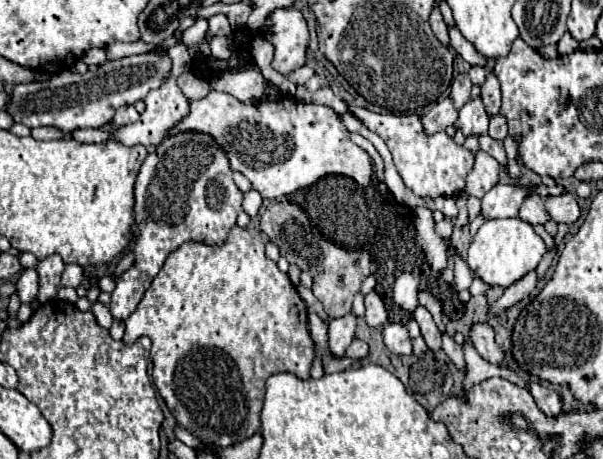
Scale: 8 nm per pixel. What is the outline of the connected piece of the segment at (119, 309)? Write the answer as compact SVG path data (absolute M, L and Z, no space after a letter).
M180 133L180 135L164 139L156 147L156 151L144 159L140 173L136 177L134 197L136 197L134 223L138 233L134 243L134 265L116 279L116 289L110 301L110 311L114 319L120 319L120 321L128 319L136 311L142 295L146 293L146 289L150 287L158 271L162 269L162 263L166 261L166 257L174 253L182 243L194 241L194 243L206 243L212 247L226 243L226 235L236 225L236 217L238 217L238 211L242 209L244 195L232 181L232 169L228 165L224 151L212 141L210 135Z

